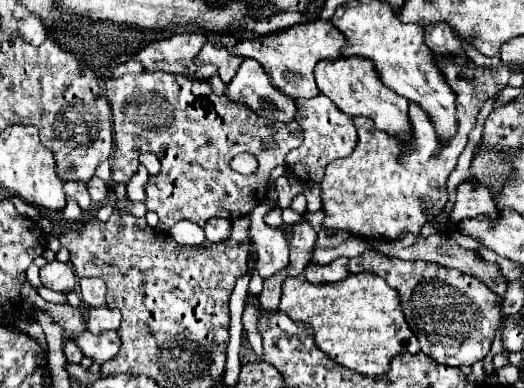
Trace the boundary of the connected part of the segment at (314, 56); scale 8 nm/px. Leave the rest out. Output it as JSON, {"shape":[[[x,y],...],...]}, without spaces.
{"shape":[[[311,21],[303,25],[287,27],[285,31],[269,33],[257,39],[243,39],[237,41],[233,47],[227,47],[229,53],[251,57],[259,61],[265,73],[271,77],[271,83],[285,95],[299,99],[299,97],[315,97],[319,93],[313,77],[313,67],[321,59],[335,59],[341,55],[341,45],[345,45],[345,37],[333,27],[331,21]]]}

